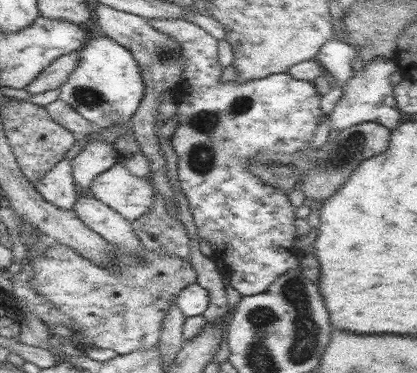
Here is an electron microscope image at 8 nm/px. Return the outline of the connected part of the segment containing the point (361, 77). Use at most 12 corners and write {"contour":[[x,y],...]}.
{"contour":[[395,59],[365,62],[328,115],[340,132],[378,122],[401,126]]}

